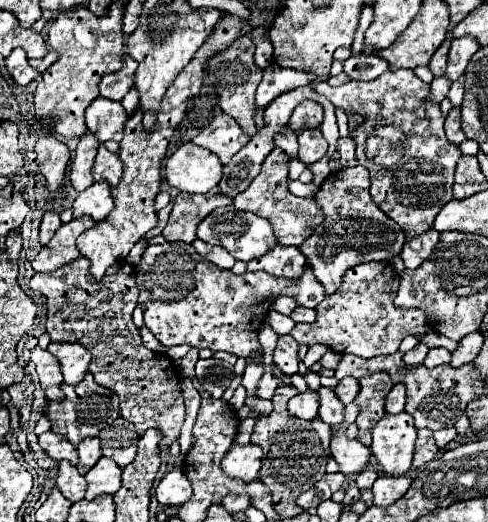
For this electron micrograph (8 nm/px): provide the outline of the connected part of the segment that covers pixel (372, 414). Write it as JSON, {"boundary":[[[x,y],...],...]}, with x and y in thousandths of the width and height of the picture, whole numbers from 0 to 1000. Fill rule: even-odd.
{"boundary":[[[764,713],[764,716],[744,720],[736,728],[736,739],[740,739],[740,747],[727,766],[727,774],[740,782],[736,797],[727,805],[727,812],[736,816],[732,843],[744,847],[748,854],[760,854],[764,816],[793,793],[789,766],[805,743],[805,732],[801,732],[797,713]]]}

